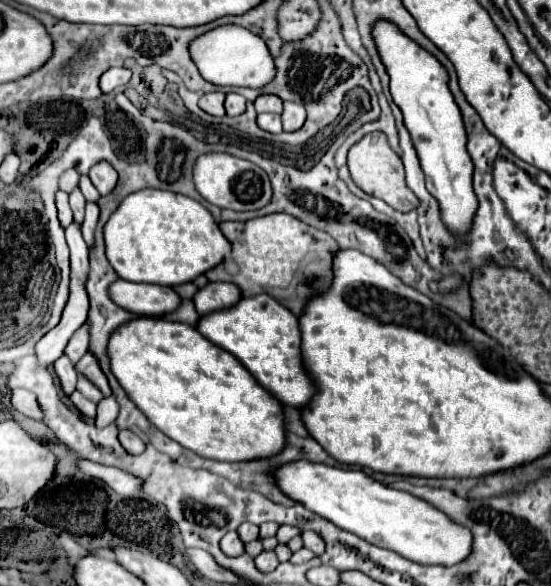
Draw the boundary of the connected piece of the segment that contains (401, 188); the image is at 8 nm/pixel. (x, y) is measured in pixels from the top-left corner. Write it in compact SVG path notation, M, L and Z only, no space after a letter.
M370 132L362 140L358 140L350 152L348 152L348 168L350 176L356 182L360 190L364 190L370 196L376 196L384 200L388 206L392 206L398 212L410 212L418 206L418 198L414 192L406 186L404 180L404 166L400 156L388 146L388 140L382 132Z

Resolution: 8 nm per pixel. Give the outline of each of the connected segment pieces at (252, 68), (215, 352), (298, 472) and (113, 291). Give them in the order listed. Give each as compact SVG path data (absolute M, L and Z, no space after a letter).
M226 24L226 26L216 26L192 40L190 44L190 56L200 70L202 78L218 84L218 86L250 86L250 88L260 88L262 84L268 84L274 74L274 62L272 56L264 44L264 40L246 28L240 28L236 24Z
M164 318L130 320L128 324L120 324L120 328L110 336L108 358L118 384L128 392L128 398L140 406L150 424L186 450L222 462L268 458L282 450L284 416L280 402L272 398L230 352L206 340L194 326Z
M296 460L276 466L270 474L282 494L290 500L324 516L338 528L344 528L374 546L398 552L418 564L458 564L472 550L472 534L468 528L452 522L444 512L408 492L382 486L362 470L340 470L326 464Z
M122 278L110 284L108 294L114 304L120 304L120 308L128 308L128 312L138 316L164 316L180 304L178 294L168 286L136 284Z

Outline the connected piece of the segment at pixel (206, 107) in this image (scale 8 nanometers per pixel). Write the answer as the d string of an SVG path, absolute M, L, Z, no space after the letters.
M208 92L200 98L200 108L212 116L224 116L224 92Z

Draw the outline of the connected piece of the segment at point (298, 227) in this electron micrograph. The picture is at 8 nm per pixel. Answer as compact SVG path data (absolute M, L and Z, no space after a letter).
M268 214L248 222L220 222L220 230L232 244L236 272L216 266L206 272L210 282L232 282L240 288L244 298L268 294L296 316L302 314L312 292L324 292L328 288L328 280L332 278L332 254L338 250L338 244L326 232L290 214Z

